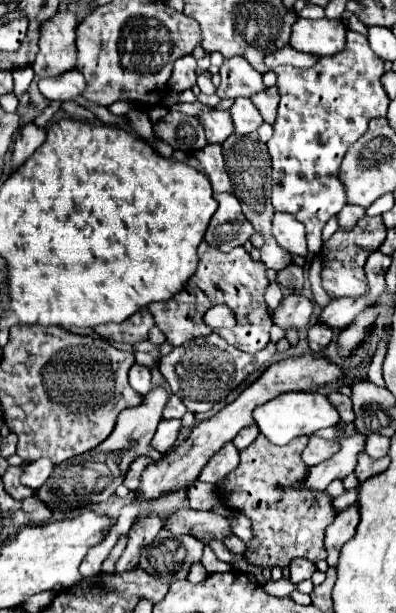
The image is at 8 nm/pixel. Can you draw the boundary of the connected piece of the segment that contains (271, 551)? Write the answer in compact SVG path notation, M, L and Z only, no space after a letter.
M258 435L256 441L240 451L240 465L230 471L218 483L220 499L232 509L244 513L254 523L254 541L248 543L246 557L258 567L286 567L292 559L302 557L308 561L320 561L326 557L324 531L334 521L336 513L332 509L332 499L322 493L322 497L310 501L310 497L298 497L298 493L278 493L282 485L294 485L306 465L302 465L300 451L306 447L308 437L298 437L290 445L278 447L270 445L266 437Z

